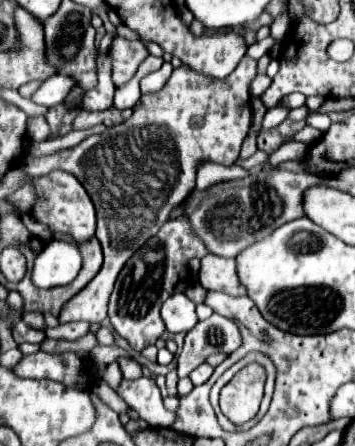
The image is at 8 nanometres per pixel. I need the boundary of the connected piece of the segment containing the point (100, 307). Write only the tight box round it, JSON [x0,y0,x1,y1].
[21,58,257,322]

